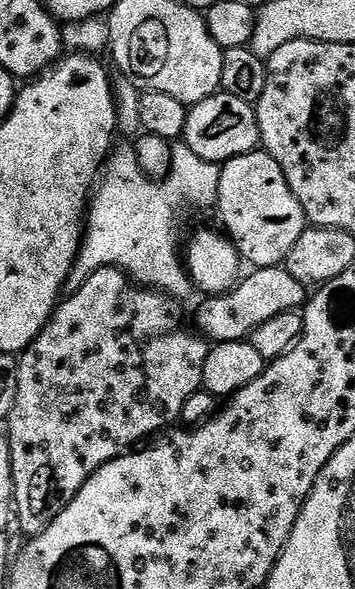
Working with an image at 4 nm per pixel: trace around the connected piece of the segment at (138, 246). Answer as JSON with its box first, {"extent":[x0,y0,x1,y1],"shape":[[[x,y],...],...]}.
{"extent":[73,144,221,300],"shape":[[[174,144],[170,147],[169,171],[158,181],[143,174],[129,145],[120,146],[106,159],[100,181],[89,199],[73,281],[80,284],[92,276],[92,272],[115,266],[129,275],[135,284],[183,300],[192,294],[192,283],[180,257],[178,238],[174,235],[178,209],[181,206],[213,207],[217,203],[221,165],[200,160],[200,156],[184,144]]]}

